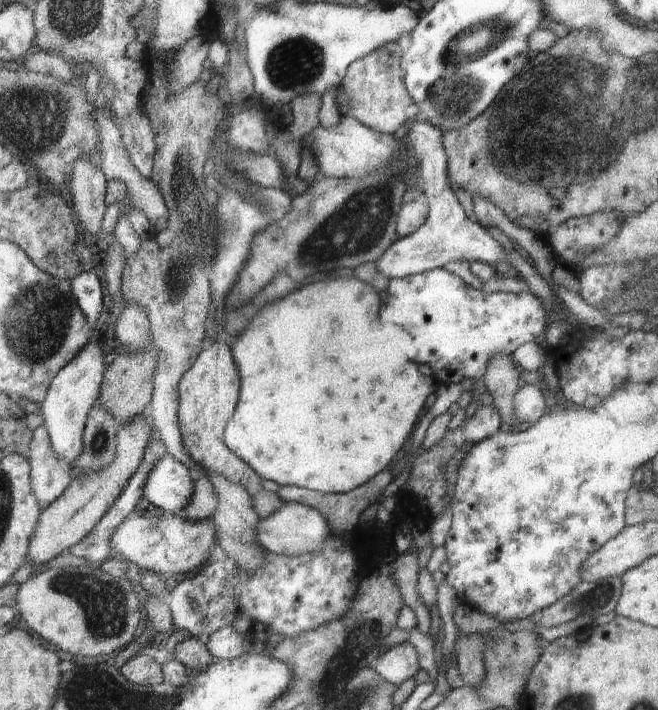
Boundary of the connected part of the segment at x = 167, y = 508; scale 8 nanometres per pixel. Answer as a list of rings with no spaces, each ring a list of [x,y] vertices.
[[[170,454],[162,455],[148,472],[143,498],[167,515],[184,516],[195,493],[195,476]]]

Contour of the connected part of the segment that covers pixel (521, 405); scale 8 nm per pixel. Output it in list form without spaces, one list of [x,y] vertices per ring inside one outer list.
[[[525,385],[514,394],[514,416],[520,422],[538,422],[548,411],[543,390],[539,386]]]

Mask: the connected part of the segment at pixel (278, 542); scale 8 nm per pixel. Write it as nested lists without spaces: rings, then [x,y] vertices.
[[[285,502],[282,510],[277,510],[272,516],[258,522],[258,544],[266,551],[286,556],[322,552],[324,542],[328,542],[332,535],[332,528],[324,514],[297,502]]]

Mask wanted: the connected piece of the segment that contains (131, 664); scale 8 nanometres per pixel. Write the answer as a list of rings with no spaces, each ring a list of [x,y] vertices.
[[[148,650],[141,655],[133,656],[119,671],[124,678],[136,684],[155,685],[165,680],[162,665],[154,660]]]

